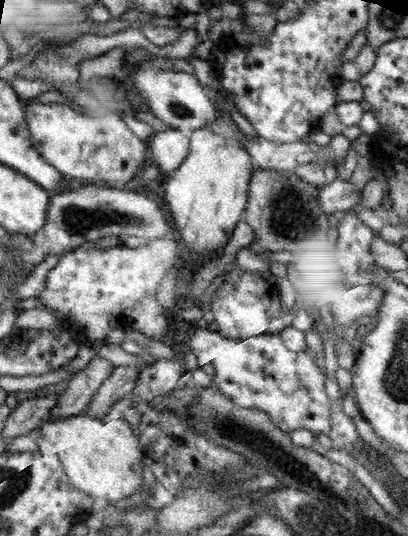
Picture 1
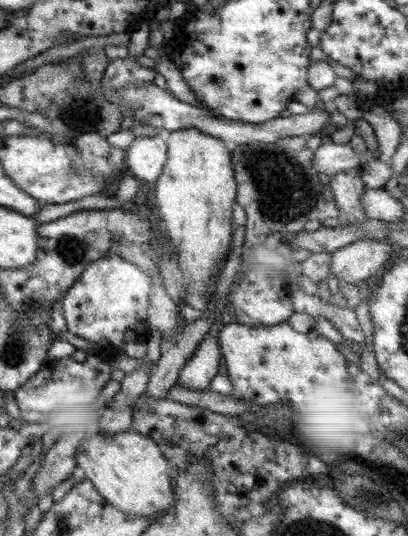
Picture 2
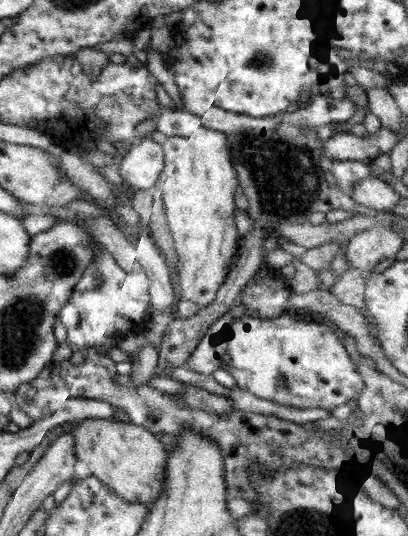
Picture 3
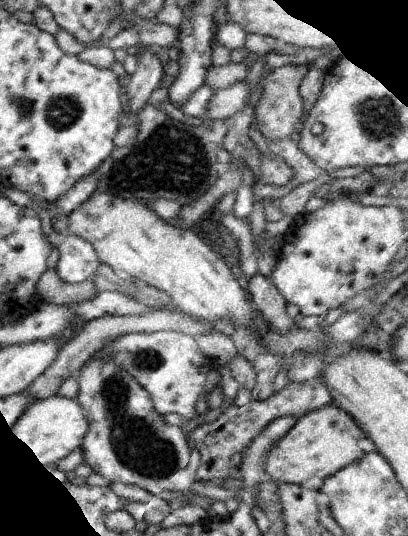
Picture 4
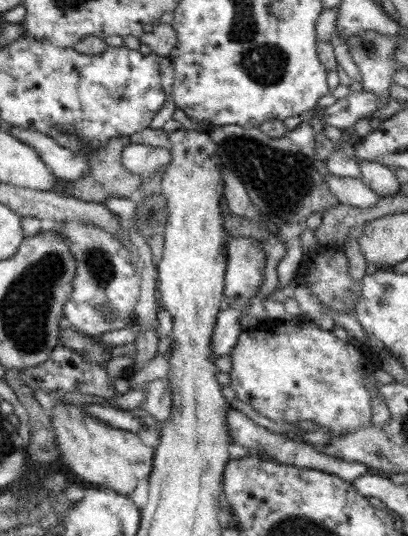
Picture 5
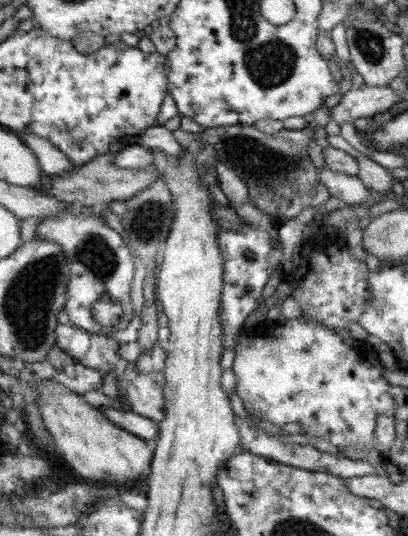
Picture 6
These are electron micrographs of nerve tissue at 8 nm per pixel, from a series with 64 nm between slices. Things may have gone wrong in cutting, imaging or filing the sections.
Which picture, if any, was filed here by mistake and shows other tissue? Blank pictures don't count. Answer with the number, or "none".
none

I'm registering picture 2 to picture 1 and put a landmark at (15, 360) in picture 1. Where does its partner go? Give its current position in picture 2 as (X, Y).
(46, 395)

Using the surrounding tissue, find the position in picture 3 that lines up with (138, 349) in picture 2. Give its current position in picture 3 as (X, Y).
(141, 342)

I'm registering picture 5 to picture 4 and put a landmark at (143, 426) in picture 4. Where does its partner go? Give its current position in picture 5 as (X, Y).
(43, 305)

